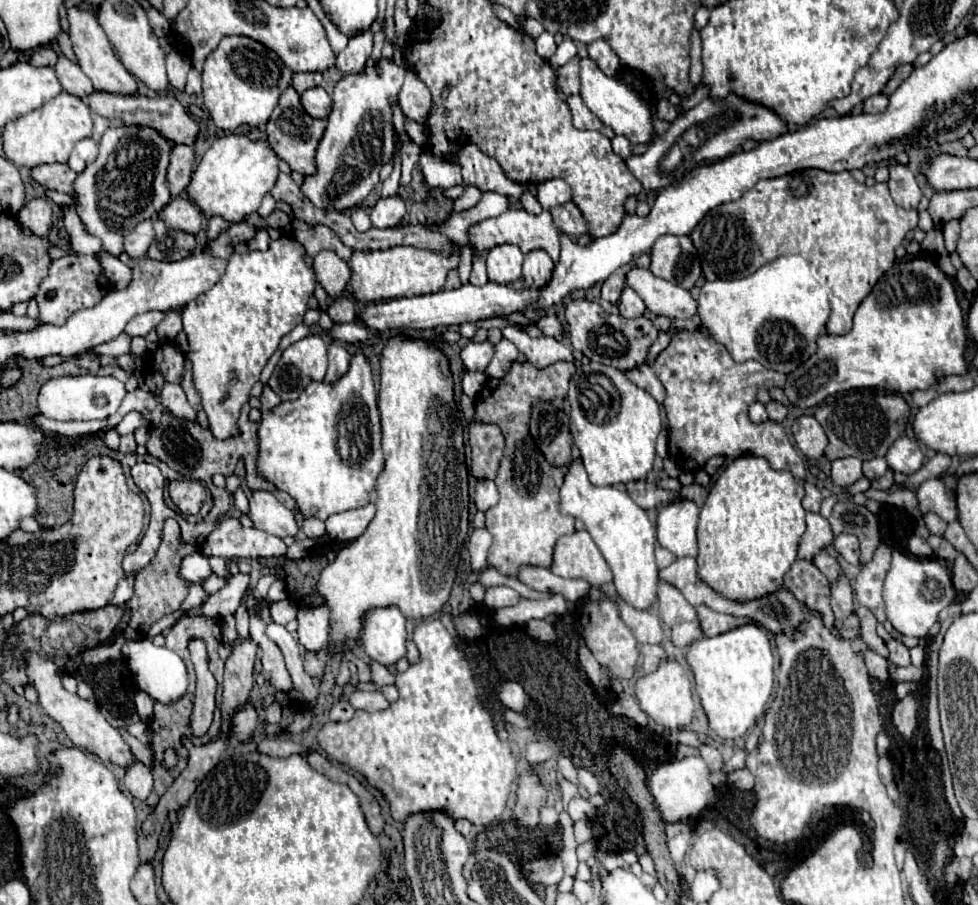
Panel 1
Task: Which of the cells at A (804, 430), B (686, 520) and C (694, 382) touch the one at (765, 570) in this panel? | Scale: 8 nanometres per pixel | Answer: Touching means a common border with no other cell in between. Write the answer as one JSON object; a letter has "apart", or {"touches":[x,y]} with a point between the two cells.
{"A":"apart","B":{"touches":[696,533]},"C":{"touches":[769,464]}}

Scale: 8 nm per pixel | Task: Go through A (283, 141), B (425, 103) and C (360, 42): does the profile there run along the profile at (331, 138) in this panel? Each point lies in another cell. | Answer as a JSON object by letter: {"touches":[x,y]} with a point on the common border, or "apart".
{"A":{"touches":[315,151]},"B":{"touches":[401,86]},"C":{"touches":[360,72]}}

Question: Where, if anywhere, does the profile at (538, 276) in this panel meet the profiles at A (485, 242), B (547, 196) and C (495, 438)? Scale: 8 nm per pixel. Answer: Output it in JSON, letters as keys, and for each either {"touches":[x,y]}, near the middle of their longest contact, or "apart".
{"A":{"touches":[544,249]},"B":"apart","C":"apart"}

